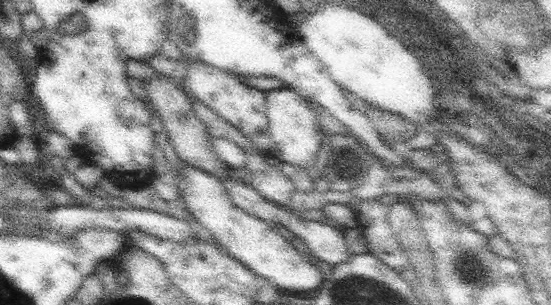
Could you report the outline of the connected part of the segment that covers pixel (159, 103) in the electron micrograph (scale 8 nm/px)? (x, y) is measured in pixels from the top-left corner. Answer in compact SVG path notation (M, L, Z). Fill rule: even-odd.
M162 74L160 78L156 80L150 80L146 84L146 92L148 92L148 98L152 100L152 104L156 106L156 112L158 112L158 118L162 120L162 126L164 126L164 132L168 134L168 142L172 144L174 152L178 154L178 160L186 162L188 166L194 166L194 168L200 168L204 172L210 172L212 176L218 176L222 182L228 178L228 172L230 172L230 166L226 162L222 162L216 154L214 154L214 148L212 148L212 142L208 142L208 132L204 128L204 122L196 116L196 112L192 110L192 102L190 102L190 96L178 86L178 82L166 74Z

